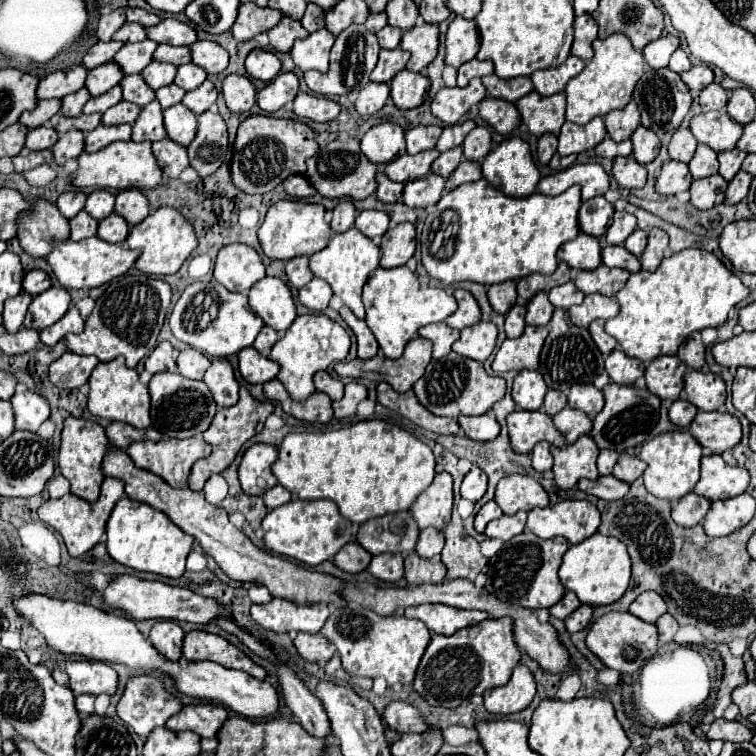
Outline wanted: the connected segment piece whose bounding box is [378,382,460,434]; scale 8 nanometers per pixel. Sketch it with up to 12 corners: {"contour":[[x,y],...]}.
{"contour":[[378,384],[378,402],[436,434],[458,434],[454,418],[428,412],[416,394]]}

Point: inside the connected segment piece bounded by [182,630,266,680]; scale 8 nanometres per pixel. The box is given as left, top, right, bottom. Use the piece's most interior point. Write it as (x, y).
(198, 645)

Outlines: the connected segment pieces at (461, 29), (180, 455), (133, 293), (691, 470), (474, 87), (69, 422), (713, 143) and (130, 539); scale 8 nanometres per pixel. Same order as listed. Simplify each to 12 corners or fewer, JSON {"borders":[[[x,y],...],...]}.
{"borders":[[[456,16],[446,32],[446,64],[478,52],[474,20]],[[200,436],[134,442],[126,452],[174,488],[186,488],[192,464],[210,456]],[[128,272],[106,286],[68,350],[134,368],[154,350],[164,280]],[[690,432],[658,434],[638,456],[644,484],[674,502],[694,490],[702,446]],[[480,78],[464,88],[442,88],[432,114],[452,126],[482,98]],[[64,420],[58,466],[72,494],[98,498],[108,438],[100,424]],[[726,110],[694,116],[690,130],[716,152],[742,136]],[[126,496],[106,524],[108,554],[180,578],[194,538]]]}

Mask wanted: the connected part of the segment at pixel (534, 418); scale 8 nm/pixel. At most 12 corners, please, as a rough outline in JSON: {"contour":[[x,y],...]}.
{"contour":[[514,410],[506,422],[516,452],[540,440],[558,448],[564,436],[542,410]]}

